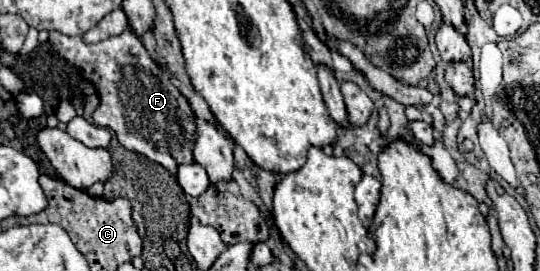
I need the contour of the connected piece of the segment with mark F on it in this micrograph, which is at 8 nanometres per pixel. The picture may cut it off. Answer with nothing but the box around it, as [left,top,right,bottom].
[49,31,197,175]

